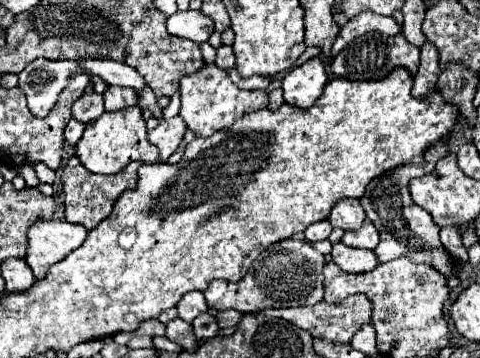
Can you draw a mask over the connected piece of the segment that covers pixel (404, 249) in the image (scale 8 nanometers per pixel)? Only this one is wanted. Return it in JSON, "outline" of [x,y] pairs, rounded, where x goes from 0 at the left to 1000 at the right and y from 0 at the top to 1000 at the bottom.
{"outline":[[[931,388],[906,399],[894,427],[881,444],[881,461],[840,461],[831,472],[815,472],[790,494],[781,494],[769,517],[760,545],[752,550],[752,573],[765,595],[765,606],[777,617],[777,628],[790,640],[794,651],[794,673],[781,690],[781,712],[790,735],[802,729],[819,729],[823,718],[856,718],[860,729],[877,735],[894,735],[906,751],[915,751],[915,763],[923,763],[927,774],[948,774],[944,757],[944,735],[935,707],[923,696],[919,673],[915,673],[915,634],[902,623],[902,606],[873,573],[865,573],[865,561],[856,561],[852,545],[852,506],[860,494],[877,494],[885,483],[906,478],[906,461],[915,444],[923,444],[931,433]]]}

